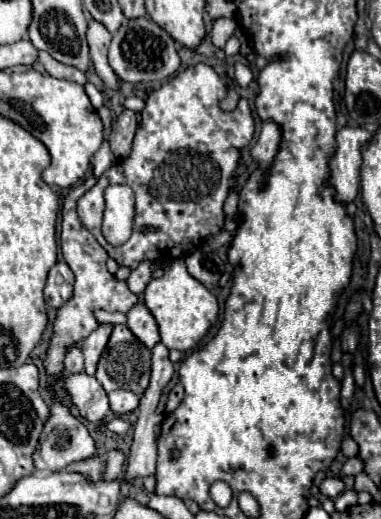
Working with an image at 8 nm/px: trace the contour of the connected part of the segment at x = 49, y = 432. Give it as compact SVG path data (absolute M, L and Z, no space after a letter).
M58 400L50 404L50 416L48 422L44 424L38 448L34 452L34 464L36 470L46 470L46 472L60 472L68 464L78 462L78 460L88 460L96 454L96 442L90 436L88 428L70 412L70 408Z

